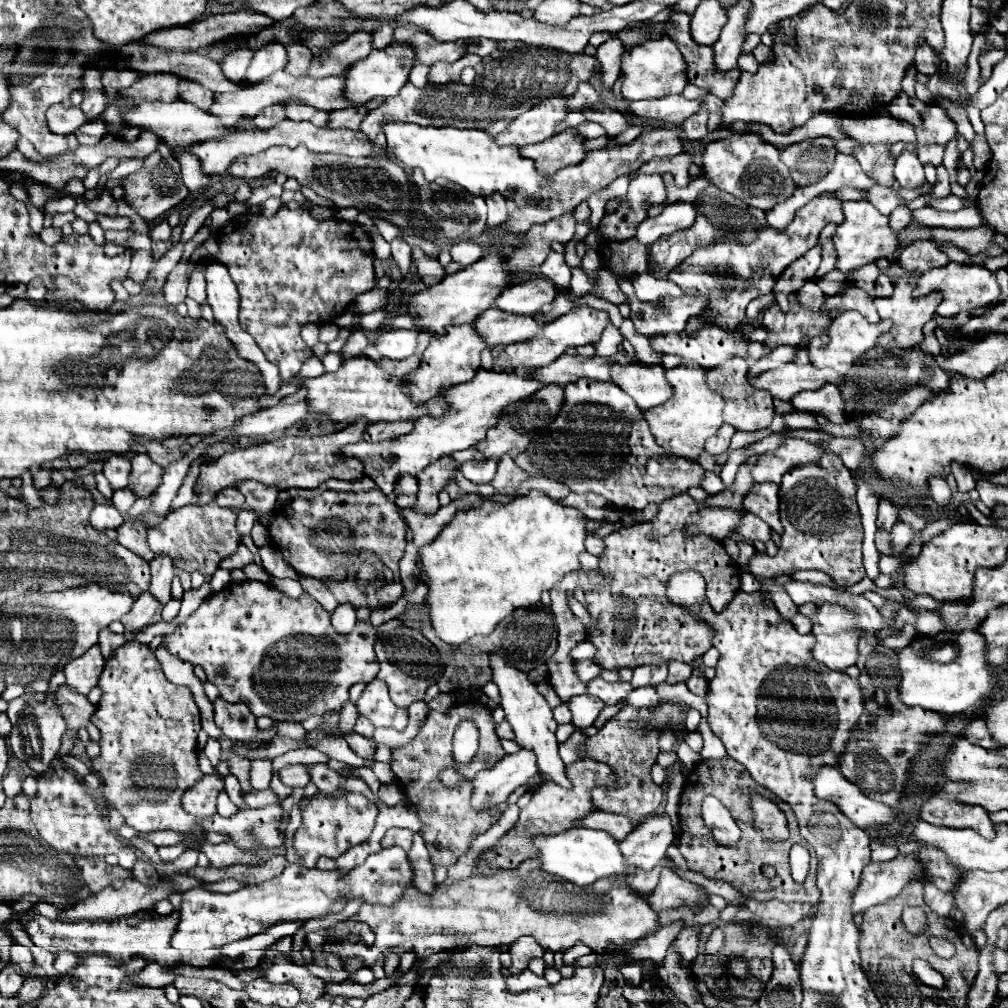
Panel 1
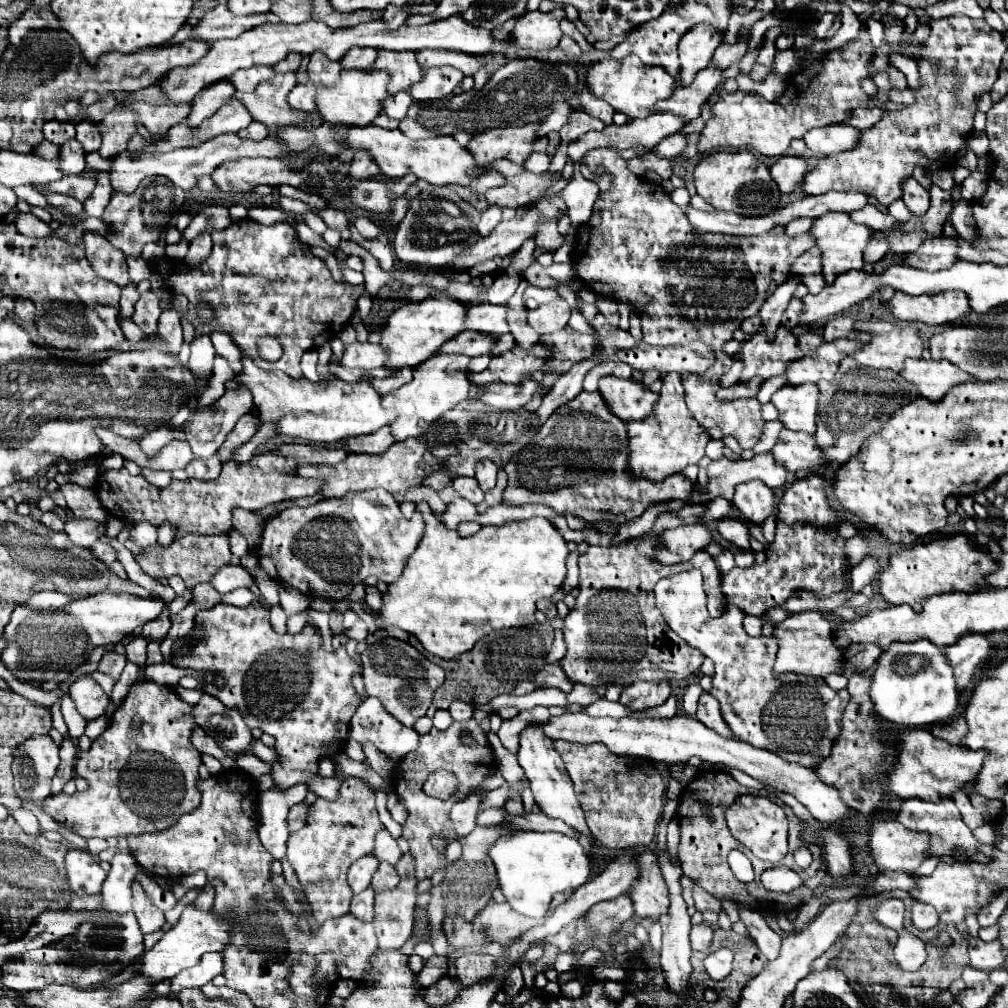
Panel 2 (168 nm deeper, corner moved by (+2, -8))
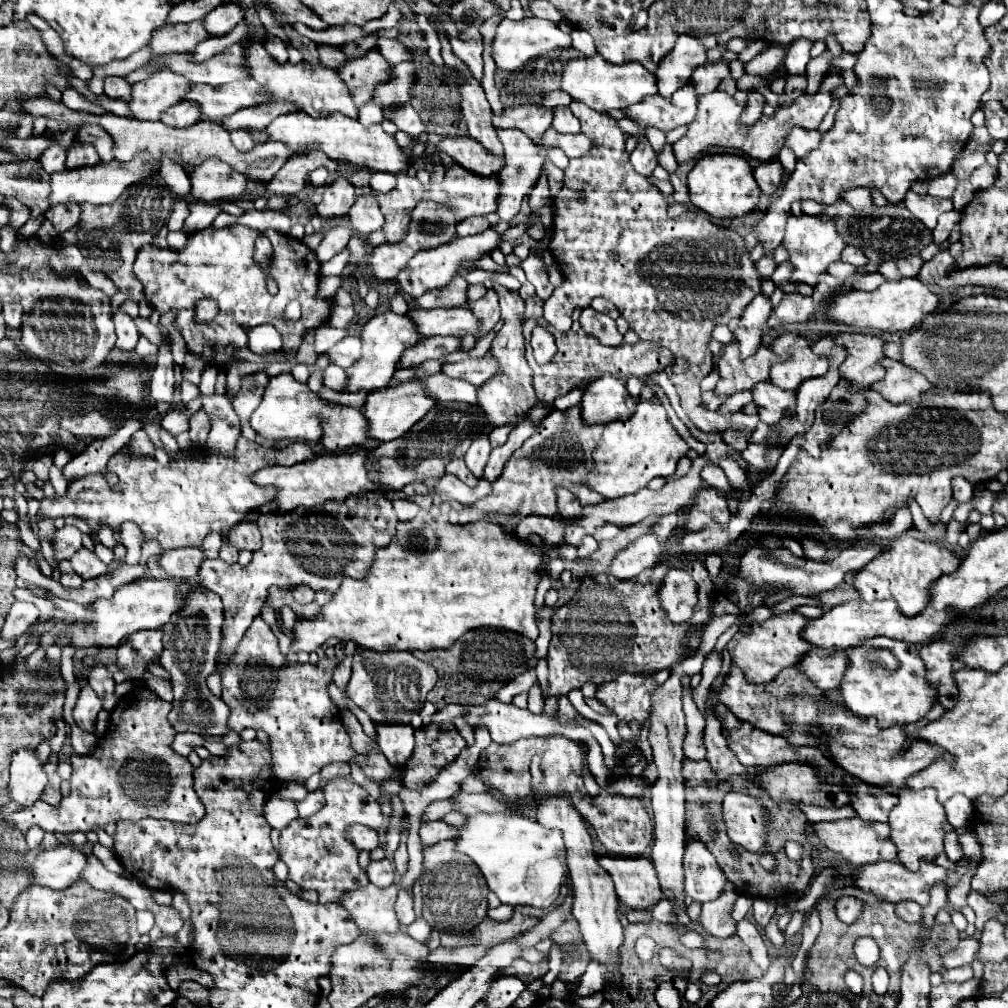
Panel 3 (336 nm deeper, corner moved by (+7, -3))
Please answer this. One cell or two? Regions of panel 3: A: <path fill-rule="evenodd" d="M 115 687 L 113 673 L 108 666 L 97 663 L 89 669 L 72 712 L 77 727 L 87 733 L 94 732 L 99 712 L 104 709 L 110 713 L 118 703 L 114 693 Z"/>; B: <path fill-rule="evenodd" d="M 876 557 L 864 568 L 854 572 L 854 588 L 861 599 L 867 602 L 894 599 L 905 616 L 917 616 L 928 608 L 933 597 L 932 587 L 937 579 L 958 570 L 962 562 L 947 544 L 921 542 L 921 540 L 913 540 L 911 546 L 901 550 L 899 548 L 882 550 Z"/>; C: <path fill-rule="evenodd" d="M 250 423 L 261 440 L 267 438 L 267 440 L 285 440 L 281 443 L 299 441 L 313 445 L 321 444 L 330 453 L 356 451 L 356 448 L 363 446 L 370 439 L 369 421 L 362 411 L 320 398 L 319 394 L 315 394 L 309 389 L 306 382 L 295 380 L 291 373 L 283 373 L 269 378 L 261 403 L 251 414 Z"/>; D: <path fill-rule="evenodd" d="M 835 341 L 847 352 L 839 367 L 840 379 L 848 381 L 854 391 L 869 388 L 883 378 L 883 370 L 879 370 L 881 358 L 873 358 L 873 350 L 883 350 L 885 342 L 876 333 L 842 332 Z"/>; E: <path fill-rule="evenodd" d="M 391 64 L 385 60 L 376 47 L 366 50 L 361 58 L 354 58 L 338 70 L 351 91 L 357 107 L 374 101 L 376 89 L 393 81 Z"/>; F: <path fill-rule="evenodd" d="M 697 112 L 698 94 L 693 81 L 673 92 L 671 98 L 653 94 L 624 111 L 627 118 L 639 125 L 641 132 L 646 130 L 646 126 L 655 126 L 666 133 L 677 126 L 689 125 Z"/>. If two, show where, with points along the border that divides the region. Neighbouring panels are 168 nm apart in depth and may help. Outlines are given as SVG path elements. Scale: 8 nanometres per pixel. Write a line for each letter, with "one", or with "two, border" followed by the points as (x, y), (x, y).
A: two, border (85, 682), (90, 685), (102, 701), (104, 708)
B: one
C: two, border (343, 406), (340, 408), (327, 407), (322, 412), (323, 434), (319, 438), (319, 443)
D: one
E: one
F: one

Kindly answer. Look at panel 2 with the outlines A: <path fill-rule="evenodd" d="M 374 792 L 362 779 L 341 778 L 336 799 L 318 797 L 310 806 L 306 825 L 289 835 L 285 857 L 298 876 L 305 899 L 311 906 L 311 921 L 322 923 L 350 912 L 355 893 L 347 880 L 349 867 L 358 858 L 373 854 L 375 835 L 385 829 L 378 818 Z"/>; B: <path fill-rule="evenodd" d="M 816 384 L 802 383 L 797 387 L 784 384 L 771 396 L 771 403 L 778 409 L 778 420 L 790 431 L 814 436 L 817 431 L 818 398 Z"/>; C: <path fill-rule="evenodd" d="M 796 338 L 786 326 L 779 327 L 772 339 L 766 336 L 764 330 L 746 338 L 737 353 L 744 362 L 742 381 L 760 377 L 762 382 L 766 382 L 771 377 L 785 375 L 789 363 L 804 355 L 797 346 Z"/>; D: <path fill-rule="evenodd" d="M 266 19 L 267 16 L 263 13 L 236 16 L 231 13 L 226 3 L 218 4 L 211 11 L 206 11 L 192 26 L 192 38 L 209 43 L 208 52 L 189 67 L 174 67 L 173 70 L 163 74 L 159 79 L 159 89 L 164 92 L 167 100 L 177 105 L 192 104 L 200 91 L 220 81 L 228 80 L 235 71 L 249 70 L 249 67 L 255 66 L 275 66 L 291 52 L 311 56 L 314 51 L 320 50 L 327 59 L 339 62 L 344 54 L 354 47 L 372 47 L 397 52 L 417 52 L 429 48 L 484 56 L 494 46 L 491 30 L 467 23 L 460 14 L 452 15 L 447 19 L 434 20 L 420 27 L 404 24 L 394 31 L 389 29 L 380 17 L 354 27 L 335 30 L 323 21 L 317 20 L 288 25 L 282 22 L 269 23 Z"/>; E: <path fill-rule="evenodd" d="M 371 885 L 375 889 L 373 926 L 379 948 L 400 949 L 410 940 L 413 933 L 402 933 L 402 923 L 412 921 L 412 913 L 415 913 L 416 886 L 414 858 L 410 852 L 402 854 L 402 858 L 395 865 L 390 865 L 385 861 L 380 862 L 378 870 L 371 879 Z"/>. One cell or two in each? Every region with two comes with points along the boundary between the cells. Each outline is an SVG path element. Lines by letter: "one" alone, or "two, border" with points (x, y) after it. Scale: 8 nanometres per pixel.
A: one
B: one
C: one
D: two, border (266, 22), (257, 24), (233, 38), (219, 38), (209, 44)
E: two, border (395, 866), (398, 877), (397, 884), (392, 889), (375, 892)

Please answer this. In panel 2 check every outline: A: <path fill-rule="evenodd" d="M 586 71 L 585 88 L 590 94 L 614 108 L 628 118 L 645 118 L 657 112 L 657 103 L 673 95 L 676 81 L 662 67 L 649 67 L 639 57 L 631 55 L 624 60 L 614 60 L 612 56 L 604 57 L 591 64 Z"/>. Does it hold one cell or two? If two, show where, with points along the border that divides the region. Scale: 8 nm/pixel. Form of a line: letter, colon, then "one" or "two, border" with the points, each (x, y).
A: one

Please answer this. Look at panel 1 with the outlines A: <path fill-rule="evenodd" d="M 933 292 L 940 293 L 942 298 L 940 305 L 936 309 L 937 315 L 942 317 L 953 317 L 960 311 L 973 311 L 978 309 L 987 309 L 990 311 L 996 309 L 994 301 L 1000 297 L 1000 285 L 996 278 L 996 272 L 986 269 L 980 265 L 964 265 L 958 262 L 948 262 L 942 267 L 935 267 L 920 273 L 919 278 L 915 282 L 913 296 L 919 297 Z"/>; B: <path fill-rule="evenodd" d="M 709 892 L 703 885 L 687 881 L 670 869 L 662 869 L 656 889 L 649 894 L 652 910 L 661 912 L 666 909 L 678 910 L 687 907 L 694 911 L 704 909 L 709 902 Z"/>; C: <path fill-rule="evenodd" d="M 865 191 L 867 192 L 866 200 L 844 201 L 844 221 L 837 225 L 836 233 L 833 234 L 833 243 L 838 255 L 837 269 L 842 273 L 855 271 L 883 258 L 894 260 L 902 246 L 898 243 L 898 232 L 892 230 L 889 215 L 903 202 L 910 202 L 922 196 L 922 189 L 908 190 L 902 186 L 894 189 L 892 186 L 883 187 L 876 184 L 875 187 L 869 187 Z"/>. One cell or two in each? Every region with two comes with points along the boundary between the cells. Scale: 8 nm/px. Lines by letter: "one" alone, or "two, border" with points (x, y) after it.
A: one
B: one
C: two, border (866, 200), (881, 213), (888, 216)

